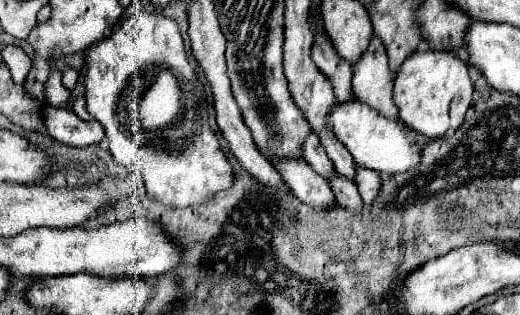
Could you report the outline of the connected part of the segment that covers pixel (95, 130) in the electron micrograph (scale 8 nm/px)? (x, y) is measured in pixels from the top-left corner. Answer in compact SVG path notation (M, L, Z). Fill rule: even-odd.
M45 105L41 109L41 117L49 137L69 147L87 147L105 137L105 131L97 121L83 121L63 107Z

